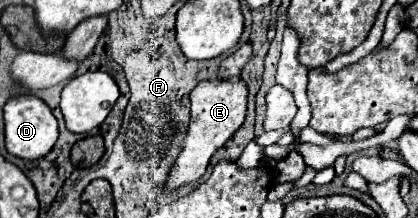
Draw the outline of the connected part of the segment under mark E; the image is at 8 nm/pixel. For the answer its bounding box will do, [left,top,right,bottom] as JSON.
[168,80,248,190]

